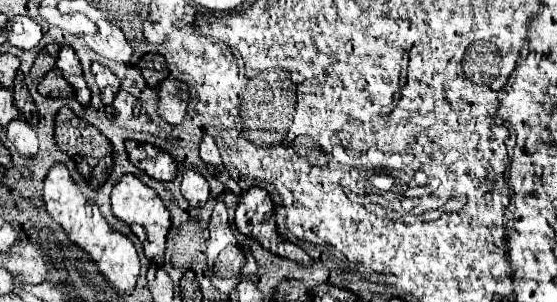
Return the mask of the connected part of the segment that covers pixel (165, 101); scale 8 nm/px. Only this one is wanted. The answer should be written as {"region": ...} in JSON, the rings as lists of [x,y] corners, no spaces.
{"region":[[[166,78],[162,82],[162,86],[160,86],[160,92],[158,92],[158,96],[160,96],[158,110],[164,116],[164,120],[170,122],[170,124],[180,124],[184,120],[184,116],[186,116],[188,100],[184,98],[184,94],[188,92],[188,88],[186,88],[186,84],[180,84],[180,88],[182,86],[184,86],[184,92],[174,94],[174,80]]]}

